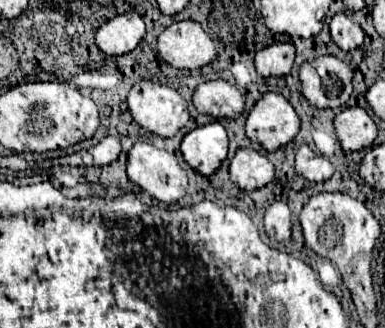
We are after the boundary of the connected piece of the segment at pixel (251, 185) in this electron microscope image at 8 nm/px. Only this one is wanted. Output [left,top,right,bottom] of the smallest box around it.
[229,149,275,191]

